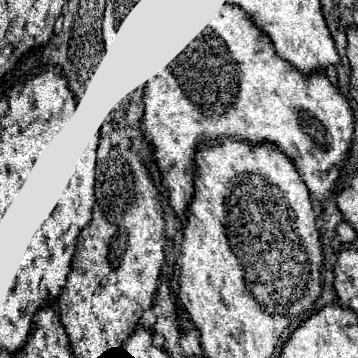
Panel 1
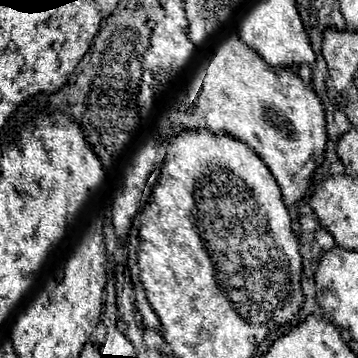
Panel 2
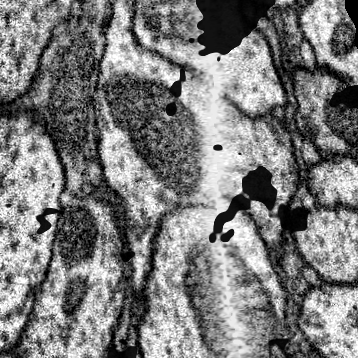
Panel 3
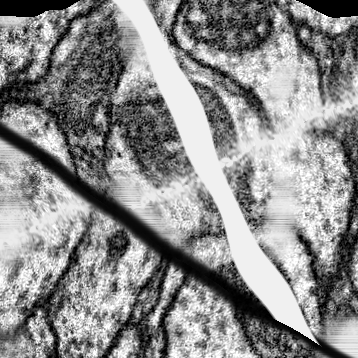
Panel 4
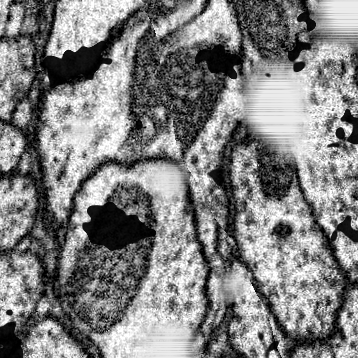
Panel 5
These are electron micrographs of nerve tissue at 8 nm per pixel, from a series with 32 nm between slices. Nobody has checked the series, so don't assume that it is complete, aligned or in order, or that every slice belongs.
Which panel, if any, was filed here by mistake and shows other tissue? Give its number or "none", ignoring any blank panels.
none

